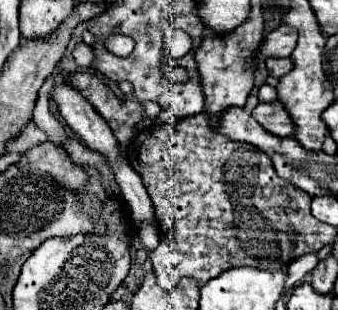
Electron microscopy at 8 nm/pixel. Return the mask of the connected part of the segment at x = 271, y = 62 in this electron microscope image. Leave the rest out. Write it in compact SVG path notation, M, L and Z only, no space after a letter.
M268 57L266 69L272 77L284 77L292 71L292 59L290 57Z

